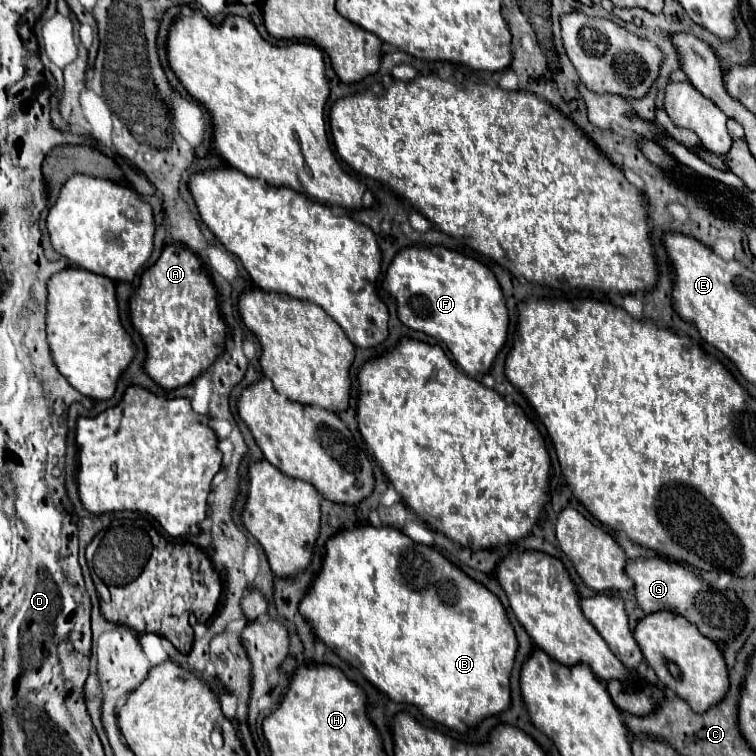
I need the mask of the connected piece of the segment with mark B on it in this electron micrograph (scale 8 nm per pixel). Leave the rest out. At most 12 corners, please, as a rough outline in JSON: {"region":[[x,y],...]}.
{"region":[[391,526],[341,530],[299,604],[395,702],[467,732],[517,638]]}

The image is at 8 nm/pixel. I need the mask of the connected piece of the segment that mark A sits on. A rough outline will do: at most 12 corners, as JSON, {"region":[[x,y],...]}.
{"region":[[167,246],[129,300],[167,392],[225,348],[201,260]]}

